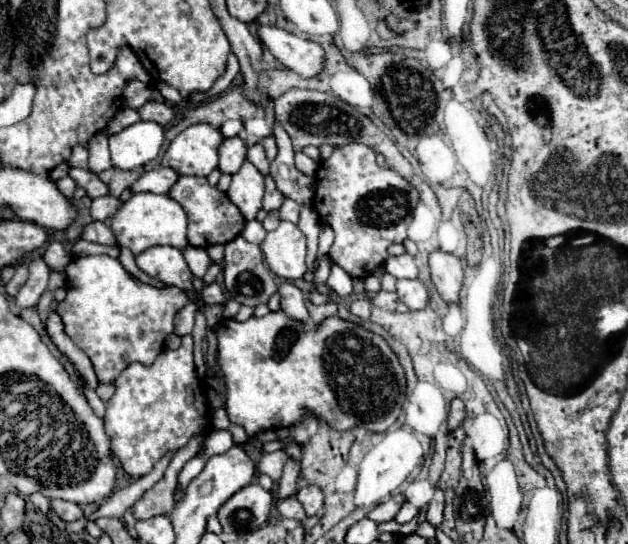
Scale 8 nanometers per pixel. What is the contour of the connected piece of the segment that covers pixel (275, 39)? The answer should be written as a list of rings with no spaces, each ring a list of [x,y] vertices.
[[[258,25],[258,39],[284,67],[296,71],[298,75],[312,77],[324,67],[324,51],[318,43],[300,39],[274,25]]]

